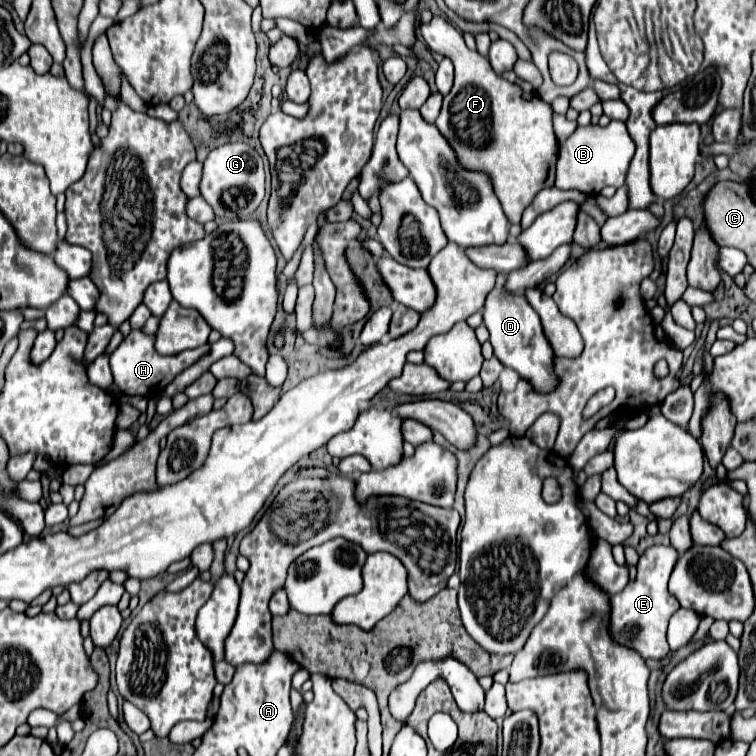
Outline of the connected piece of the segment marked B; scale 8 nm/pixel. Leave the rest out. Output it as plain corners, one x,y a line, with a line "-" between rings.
611,121
607,127
601,125
577,127
577,131
567,141
561,143
555,187
577,189
587,195
599,195
599,191
607,185
621,187
621,183
625,183
633,153
635,153
633,139
627,133
625,123
621,121

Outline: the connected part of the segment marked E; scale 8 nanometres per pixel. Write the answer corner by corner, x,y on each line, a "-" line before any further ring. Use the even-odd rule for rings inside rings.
653,545
639,557
637,579
631,581
621,593
611,597
611,635
621,645
627,645
643,659
663,659
669,653
667,623
671,615
681,607
673,593
667,589
673,567
679,561
679,553
673,547

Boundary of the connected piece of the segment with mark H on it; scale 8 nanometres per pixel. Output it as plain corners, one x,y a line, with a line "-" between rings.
131,329
131,333
121,341
121,345
111,353
111,371
115,377
115,385
123,395
143,395
151,399
161,395
165,387
173,381
173,377
197,363
207,353
209,345
203,345
191,351
181,351
177,355
165,357
155,351
155,335
147,335
143,329

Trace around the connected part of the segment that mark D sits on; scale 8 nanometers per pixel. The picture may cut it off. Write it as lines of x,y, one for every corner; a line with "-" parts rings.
501,273
497,274
495,291
487,295
485,301
485,315
483,315
483,325
489,331
489,341
493,345
495,357
505,365
515,369
521,379
529,381
531,387
539,393
549,393
557,387
559,379
553,371
555,363
555,353
551,343
545,339
541,319
537,311
529,305
529,301
523,295
511,295
504,288
505,278

